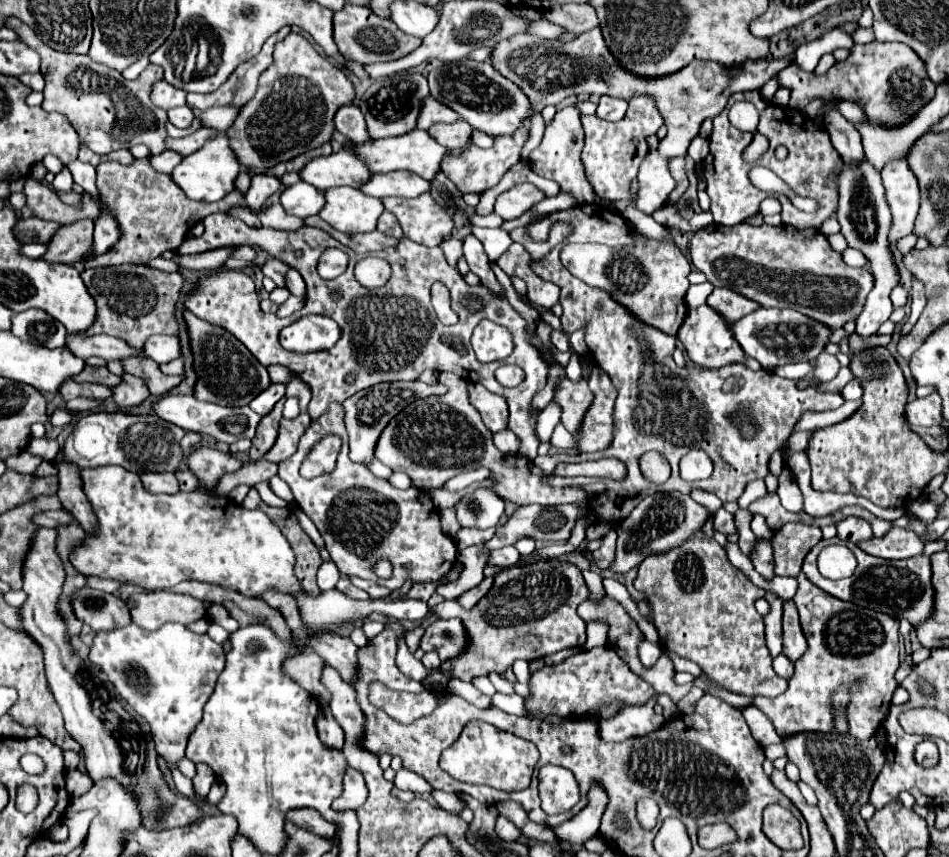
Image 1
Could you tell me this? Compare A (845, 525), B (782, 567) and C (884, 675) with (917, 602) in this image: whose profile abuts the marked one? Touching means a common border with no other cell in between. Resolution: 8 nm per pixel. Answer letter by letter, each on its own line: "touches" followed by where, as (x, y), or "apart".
A: touches (850, 542)
B: touches (808, 553)
C: touches (847, 600)

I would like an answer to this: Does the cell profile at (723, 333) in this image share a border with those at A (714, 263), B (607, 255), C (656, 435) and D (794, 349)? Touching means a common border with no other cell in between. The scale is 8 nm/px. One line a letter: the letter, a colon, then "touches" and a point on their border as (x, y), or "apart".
A: apart
B: touches (680, 325)
C: touches (726, 365)
D: touches (742, 348)

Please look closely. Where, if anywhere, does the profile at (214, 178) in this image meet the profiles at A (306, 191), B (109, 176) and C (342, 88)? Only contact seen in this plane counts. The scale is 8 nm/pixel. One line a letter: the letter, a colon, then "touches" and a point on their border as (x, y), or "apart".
A: apart
B: touches (193, 198)
C: touches (233, 150)

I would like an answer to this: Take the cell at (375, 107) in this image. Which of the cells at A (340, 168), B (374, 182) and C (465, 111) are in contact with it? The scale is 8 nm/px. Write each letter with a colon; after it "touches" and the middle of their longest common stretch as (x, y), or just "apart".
A: apart
B: apart
C: touches (427, 83)

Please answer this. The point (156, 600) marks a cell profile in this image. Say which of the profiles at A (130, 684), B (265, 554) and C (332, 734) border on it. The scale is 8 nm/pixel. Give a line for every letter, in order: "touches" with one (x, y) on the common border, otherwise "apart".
A: touches (159, 626)
B: touches (156, 589)
C: apart

